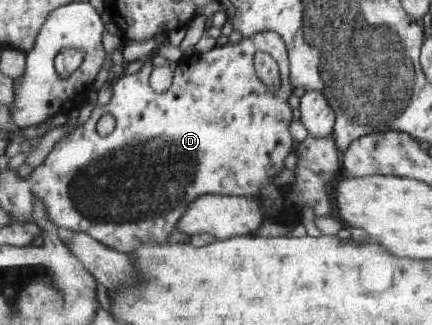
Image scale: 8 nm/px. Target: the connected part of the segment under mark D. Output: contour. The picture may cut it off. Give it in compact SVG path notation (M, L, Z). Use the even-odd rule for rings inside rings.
M264 30L264 32L254 34L253 37L243 37L238 43L226 44L223 47L214 47L205 53L193 52L190 56L182 56L178 60L178 66L174 71L174 82L166 92L156 92L150 88L148 79L152 72L152 62L145 60L144 66L134 74L125 75L114 79L112 84L112 96L106 105L97 105L94 112L86 122L76 125L75 129L69 135L66 135L55 144L52 150L47 154L45 160L35 166L34 171L29 174L28 180L33 184L34 202L40 198L40 202L46 208L47 218L50 223L60 229L68 229L70 232L85 233L94 238L94 240L104 243L105 246L112 247L113 250L122 253L130 253L135 250L137 245L148 245L149 242L166 242L170 233L176 224L185 216L186 209L198 197L205 194L230 195L230 196L258 196L260 182L270 182L274 184L274 178L284 166L284 158L288 156L292 148L292 134L290 134L290 123L292 123L292 108L289 100L292 95L292 80L290 79L291 67L289 62L289 50L284 39L277 32ZM260 51L270 53L270 56L276 60L281 70L282 87L278 93L271 93L269 87L258 78L256 64L253 62L254 56ZM103 114L114 116L116 125L110 134L101 136L96 130L96 123Z

